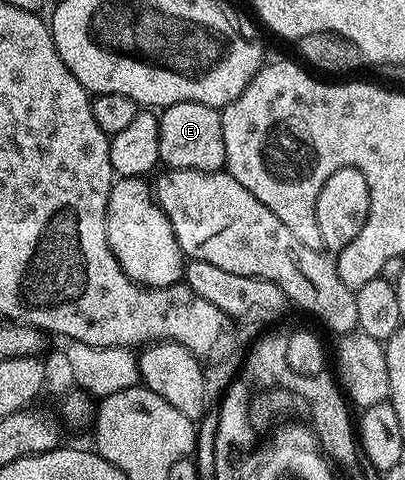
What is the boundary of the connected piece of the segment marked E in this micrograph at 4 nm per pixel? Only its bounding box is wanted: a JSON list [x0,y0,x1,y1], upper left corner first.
[158,102,226,172]

